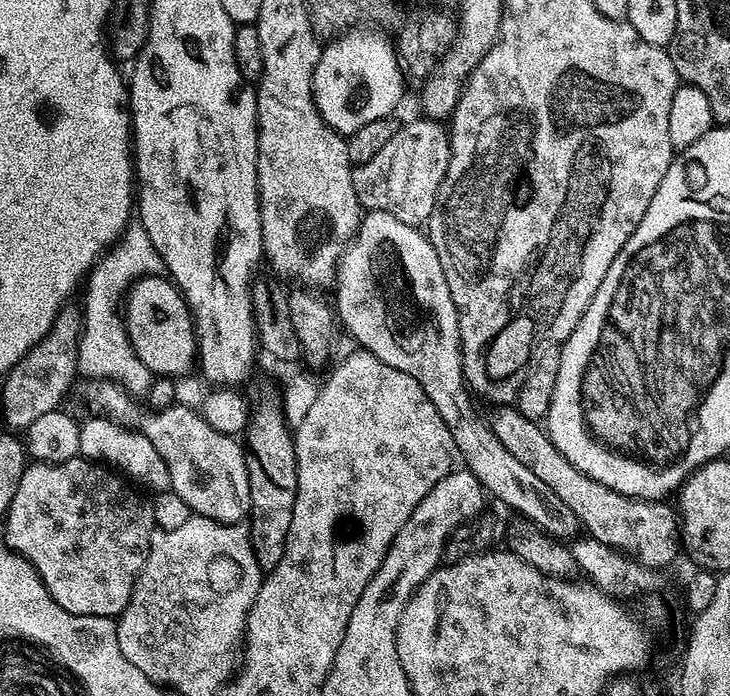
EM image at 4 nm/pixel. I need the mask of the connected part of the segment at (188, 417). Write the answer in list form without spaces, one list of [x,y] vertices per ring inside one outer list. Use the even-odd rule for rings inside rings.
[[[92,380],[84,396],[93,413],[121,424],[121,429],[135,430],[162,454],[170,470],[171,491],[176,492],[189,513],[217,520],[219,524],[239,524],[251,513],[250,482],[244,457],[245,449],[236,436],[227,436],[210,426],[195,407],[172,404],[157,412],[144,412],[137,397],[114,380]]]

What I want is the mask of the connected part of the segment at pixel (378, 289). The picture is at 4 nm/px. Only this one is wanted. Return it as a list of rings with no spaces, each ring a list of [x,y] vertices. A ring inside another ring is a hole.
[[[365,211],[359,230],[340,255],[335,288],[334,312],[342,328],[360,343],[357,345],[361,349],[374,354],[374,358],[382,358],[386,366],[410,374],[426,390],[426,398],[434,402],[434,410],[442,414],[442,422],[450,430],[453,449],[459,459],[464,459],[463,467],[480,479],[485,493],[521,512],[528,519],[525,521],[555,538],[575,537],[582,527],[574,510],[498,442],[485,417],[483,420],[476,416],[473,393],[464,383],[464,356],[460,353],[454,298],[450,298],[442,262],[438,262],[427,235],[419,227],[398,222],[394,214]]]

